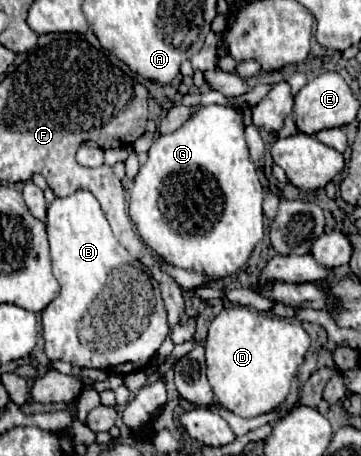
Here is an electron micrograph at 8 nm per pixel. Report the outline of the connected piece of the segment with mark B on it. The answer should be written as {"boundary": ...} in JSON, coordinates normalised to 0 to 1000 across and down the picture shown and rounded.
{"boundary":[[[211,421],[211,425],[194,425],[183,434],[155,434],[139,452],[133,452],[133,482],[127,482],[127,496],[133,496],[133,526],[139,526],[139,557],[144,557],[144,592],[150,592],[150,605],[166,623],[166,645],[161,654],[116,684],[116,741],[122,741],[122,759],[127,759],[127,781],[139,789],[177,789],[177,794],[194,794],[205,803],[222,803],[222,807],[271,807],[271,811],[294,811],[294,816],[316,816],[316,811],[332,811],[338,803],[360,798],[366,811],[399,811],[404,798],[416,798],[416,789],[432,781],[449,746],[465,737],[465,711],[460,711],[460,675],[454,675],[454,662],[449,662],[449,649],[443,649],[443,636],[438,636],[438,623],[421,614],[416,596],[366,561],[355,561],[355,553],[343,544],[332,544],[332,531],[316,522],[310,504],[305,504],[305,491],[288,474],[288,465],[277,461],[277,447],[271,439],[260,434],[260,425],[249,421]]]}

